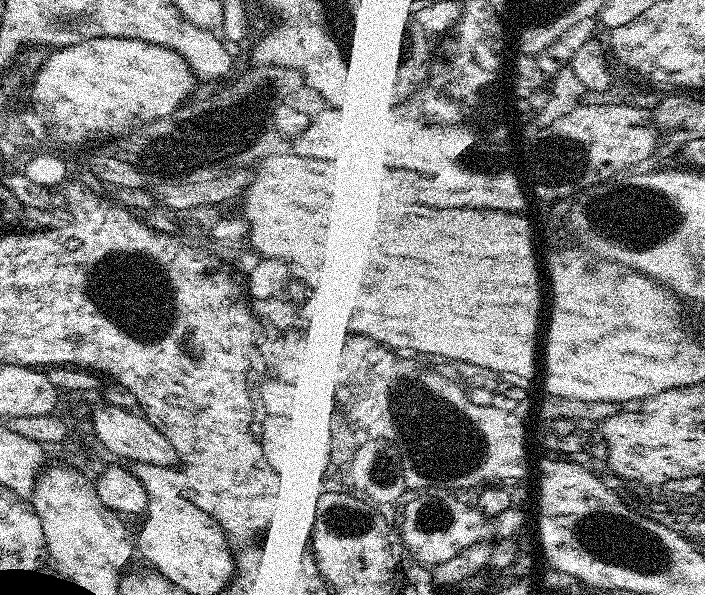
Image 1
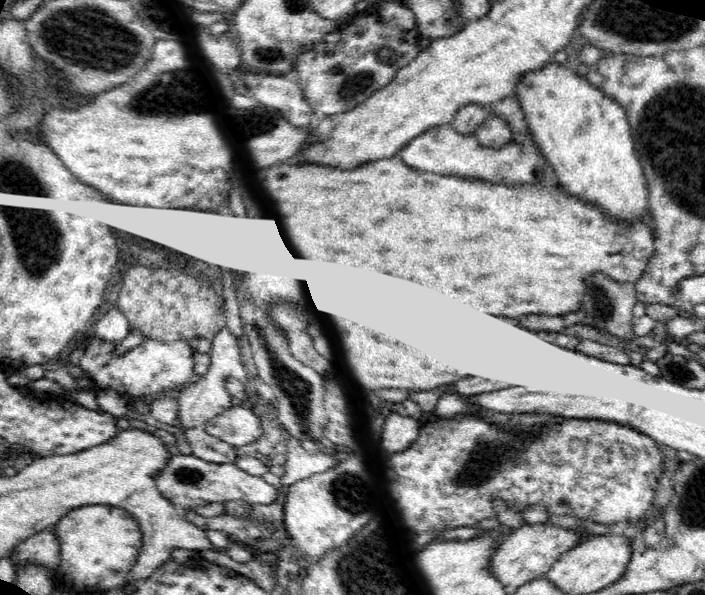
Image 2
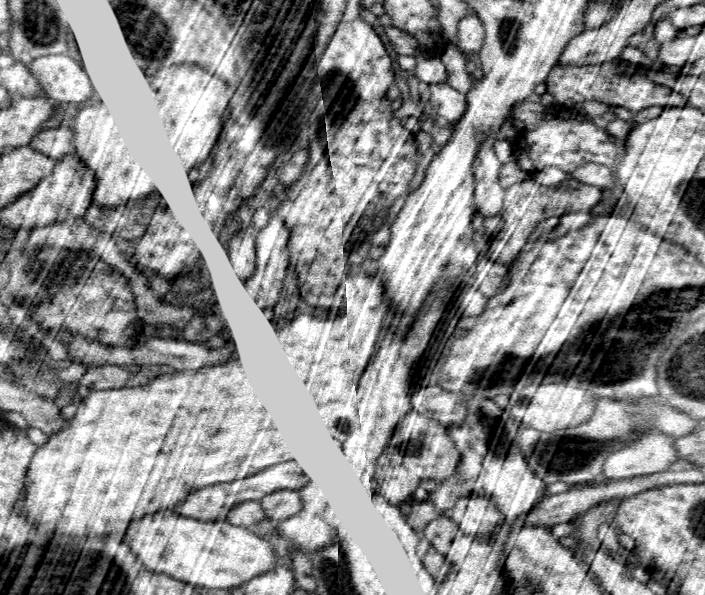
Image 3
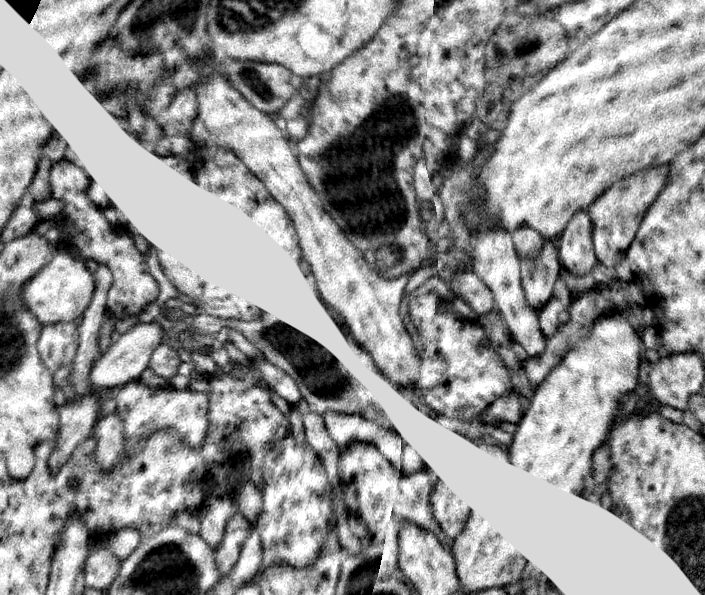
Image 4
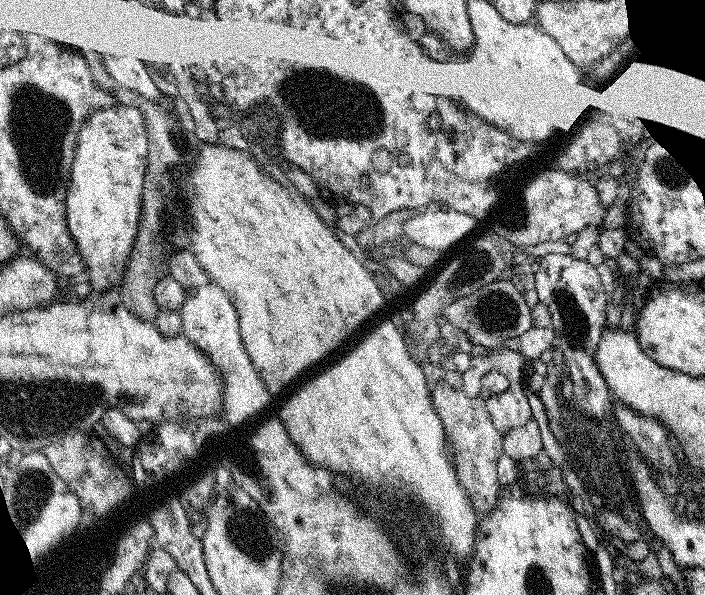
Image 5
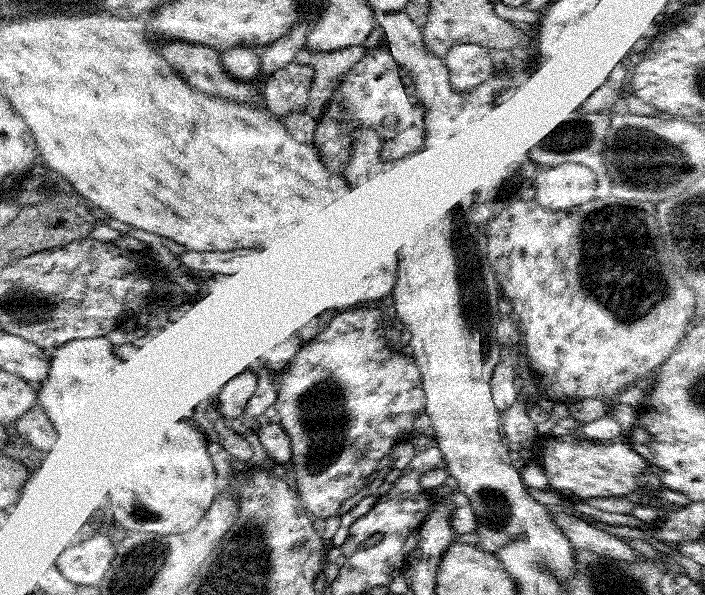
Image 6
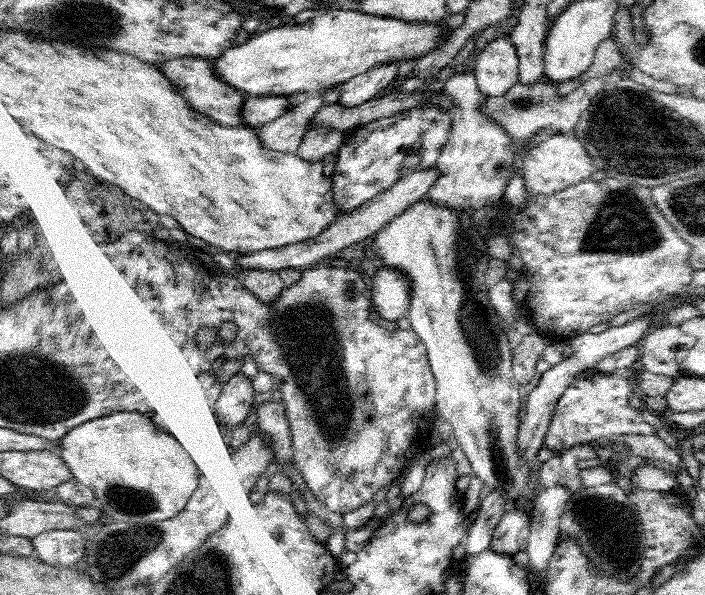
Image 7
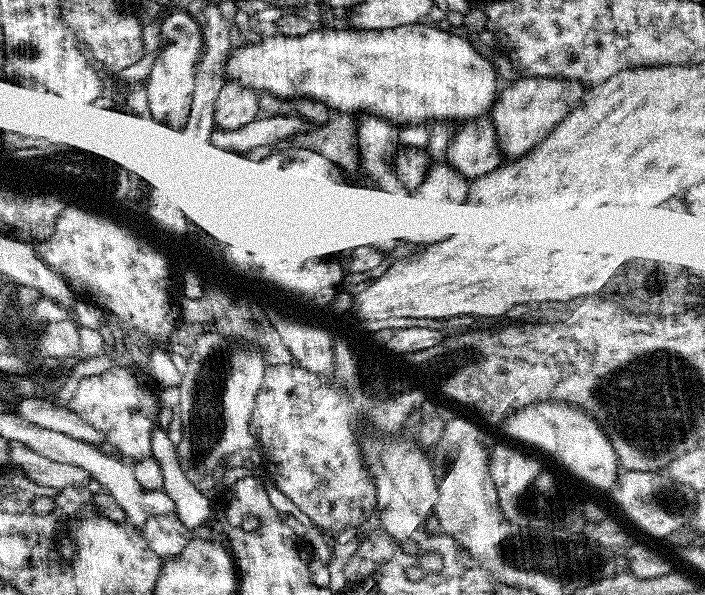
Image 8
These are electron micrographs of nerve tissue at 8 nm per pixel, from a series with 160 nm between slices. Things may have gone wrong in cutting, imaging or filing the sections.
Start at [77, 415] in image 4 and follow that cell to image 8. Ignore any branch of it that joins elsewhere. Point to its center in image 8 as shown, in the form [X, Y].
[38, 468]

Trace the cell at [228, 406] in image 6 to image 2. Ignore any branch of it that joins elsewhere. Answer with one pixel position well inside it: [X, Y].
[401, 431]

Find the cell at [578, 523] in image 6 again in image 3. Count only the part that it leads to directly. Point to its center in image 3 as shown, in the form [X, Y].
[589, 49]

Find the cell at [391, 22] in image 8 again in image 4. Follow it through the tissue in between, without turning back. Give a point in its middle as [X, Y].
[679, 375]

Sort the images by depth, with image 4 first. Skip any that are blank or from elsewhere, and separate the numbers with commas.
4, 8, 7, 6, 3, 2, 5, 1

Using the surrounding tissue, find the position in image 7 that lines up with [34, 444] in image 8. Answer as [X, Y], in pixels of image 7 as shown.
[656, 445]

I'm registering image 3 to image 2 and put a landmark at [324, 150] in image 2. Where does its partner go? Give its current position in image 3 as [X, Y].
[399, 385]

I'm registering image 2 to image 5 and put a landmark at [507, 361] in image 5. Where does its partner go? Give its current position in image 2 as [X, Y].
[187, 397]

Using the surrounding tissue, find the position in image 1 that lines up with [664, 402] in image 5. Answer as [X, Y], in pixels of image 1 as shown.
[550, 585]

